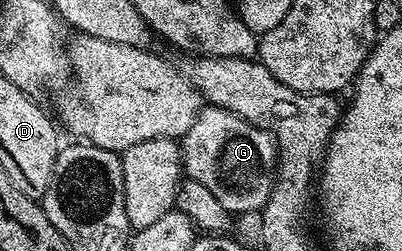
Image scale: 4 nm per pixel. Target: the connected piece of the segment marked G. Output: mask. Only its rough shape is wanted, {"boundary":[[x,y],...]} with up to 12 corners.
{"boundary":[[205,106],[183,172],[230,214],[260,213],[277,171],[269,133]]}

